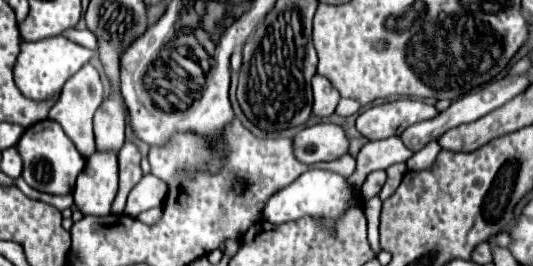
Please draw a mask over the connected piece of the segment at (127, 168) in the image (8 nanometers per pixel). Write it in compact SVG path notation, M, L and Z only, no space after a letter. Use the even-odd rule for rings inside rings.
M126 142L122 146L122 152L118 152L118 164L120 164L120 188L118 196L114 200L114 214L122 214L122 208L126 204L126 198L130 190L142 180L142 168L140 168L142 154L136 144Z

